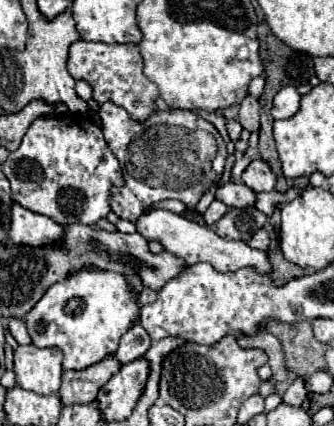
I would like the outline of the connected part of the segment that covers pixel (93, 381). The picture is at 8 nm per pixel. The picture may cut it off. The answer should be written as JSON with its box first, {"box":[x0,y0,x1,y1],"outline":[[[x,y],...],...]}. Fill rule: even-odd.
{"box":[58,353,120,405],"outline":[[[114,353],[104,357],[102,361],[78,369],[78,371],[64,371],[62,373],[62,387],[58,391],[64,405],[84,405],[92,403],[98,395],[98,389],[120,371],[120,361]]]}

